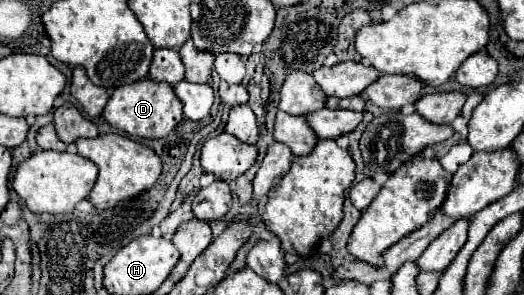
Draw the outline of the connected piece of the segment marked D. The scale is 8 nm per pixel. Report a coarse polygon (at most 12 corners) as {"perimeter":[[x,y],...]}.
{"perimeter":[[165,82],[119,86],[103,118],[117,130],[163,138],[183,120]]}

